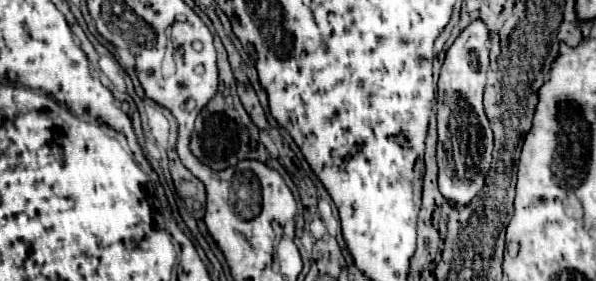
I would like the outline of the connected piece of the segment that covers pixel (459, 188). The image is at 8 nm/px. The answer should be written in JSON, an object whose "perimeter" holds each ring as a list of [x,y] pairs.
{"perimeter":[[[473,21],[455,39],[447,51],[445,63],[439,75],[437,97],[437,167],[439,167],[439,191],[455,207],[465,207],[483,189],[485,175],[491,165],[493,131],[483,111],[483,87],[489,67],[489,33],[483,21]]]}

